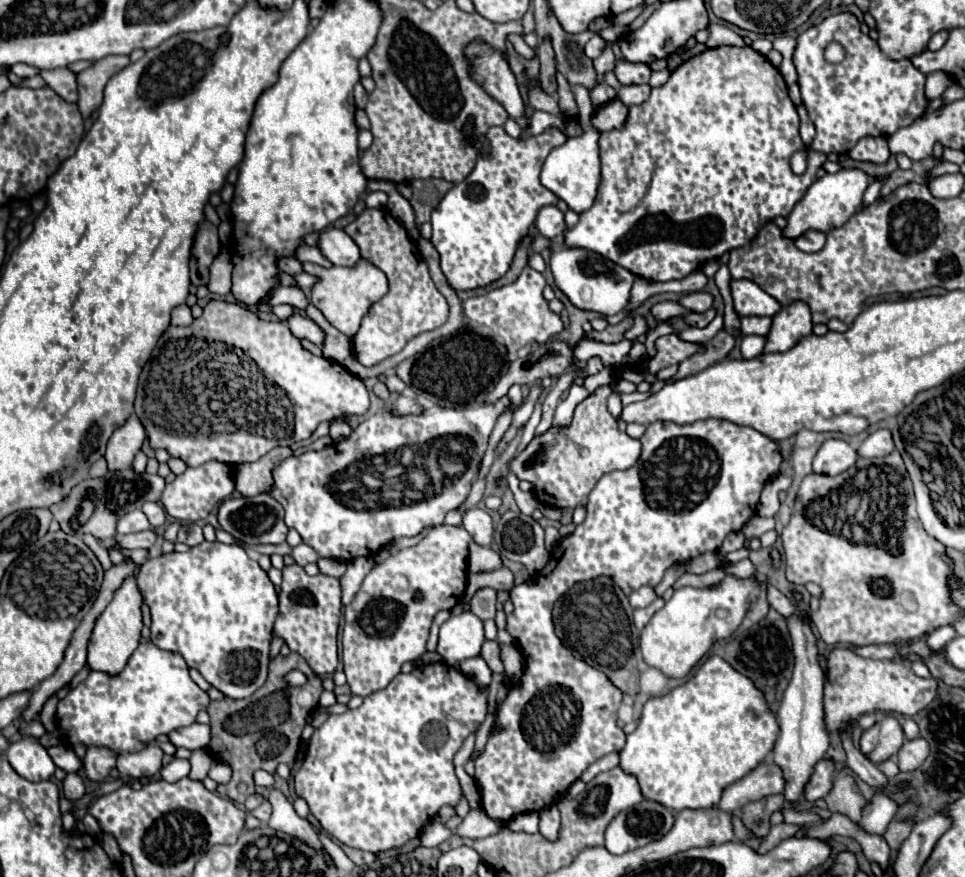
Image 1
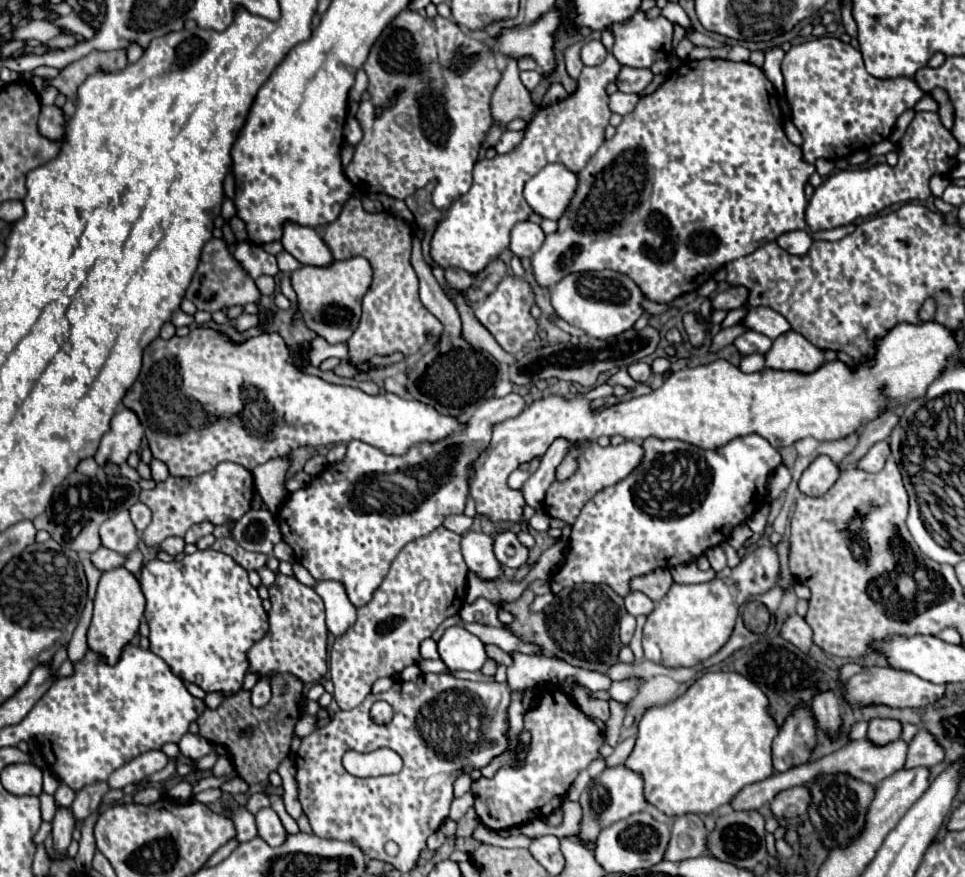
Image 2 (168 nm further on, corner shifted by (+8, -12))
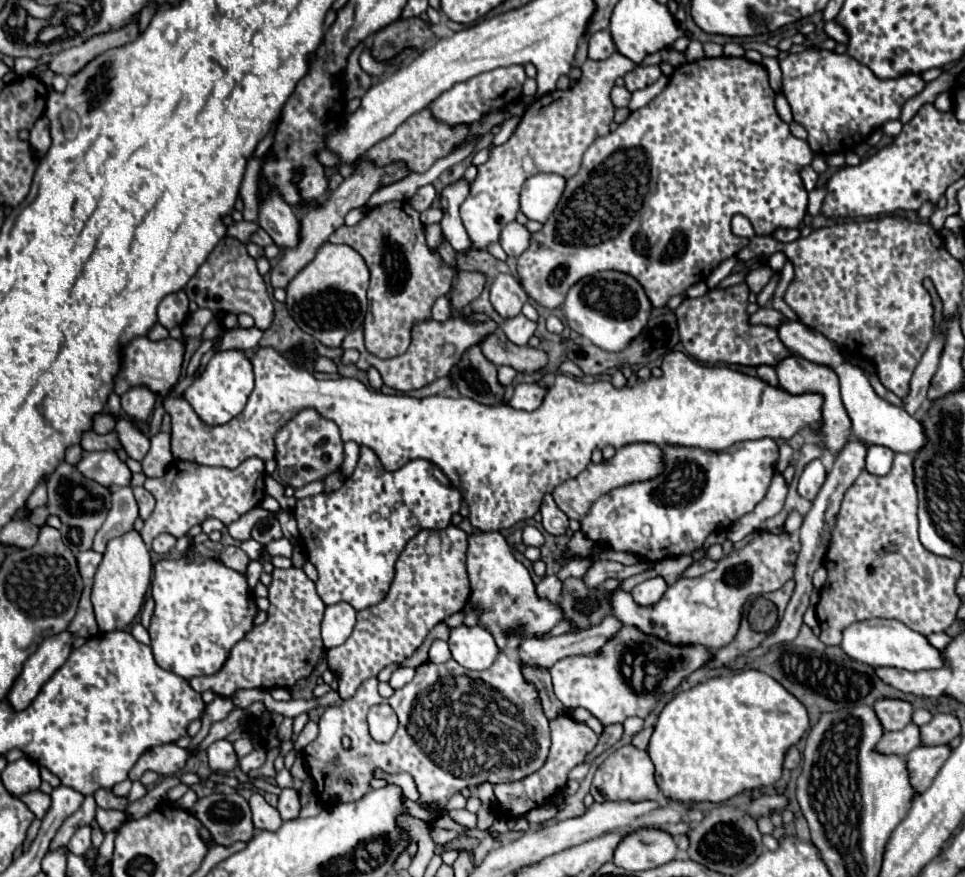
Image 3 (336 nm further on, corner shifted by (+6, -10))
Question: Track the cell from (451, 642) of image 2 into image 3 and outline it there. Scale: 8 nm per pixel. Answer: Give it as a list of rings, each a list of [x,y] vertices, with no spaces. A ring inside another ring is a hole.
[[[454,627],[448,645],[452,659],[472,671],[484,671],[498,655],[494,637],[484,627]]]

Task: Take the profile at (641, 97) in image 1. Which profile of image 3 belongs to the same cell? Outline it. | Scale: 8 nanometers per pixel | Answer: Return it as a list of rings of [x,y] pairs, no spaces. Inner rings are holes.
[[[614,87],[612,89],[614,107],[628,107],[628,101],[630,101],[630,91],[626,87]]]

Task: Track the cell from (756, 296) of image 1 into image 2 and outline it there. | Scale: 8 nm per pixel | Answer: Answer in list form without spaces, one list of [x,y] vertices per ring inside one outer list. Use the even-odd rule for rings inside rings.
[[[752,307],[748,311],[748,317],[742,321],[748,329],[764,333],[770,339],[776,339],[788,331],[792,331],[792,325],[774,309],[768,307]]]

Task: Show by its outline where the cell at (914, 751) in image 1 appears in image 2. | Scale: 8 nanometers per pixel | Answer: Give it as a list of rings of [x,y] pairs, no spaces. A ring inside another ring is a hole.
[[[920,729],[908,747],[908,757],[906,757],[908,769],[912,769],[912,765],[932,767],[932,765],[940,763],[942,759],[944,759],[942,745],[936,741],[936,737],[930,731]]]

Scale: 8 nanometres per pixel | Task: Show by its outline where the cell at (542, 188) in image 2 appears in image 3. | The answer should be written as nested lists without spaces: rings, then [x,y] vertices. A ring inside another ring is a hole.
[[[554,173],[532,175],[530,179],[526,179],[520,193],[522,213],[528,219],[546,223],[546,219],[552,215],[554,207],[558,205],[564,187],[566,187],[566,179],[562,175],[554,175]]]

